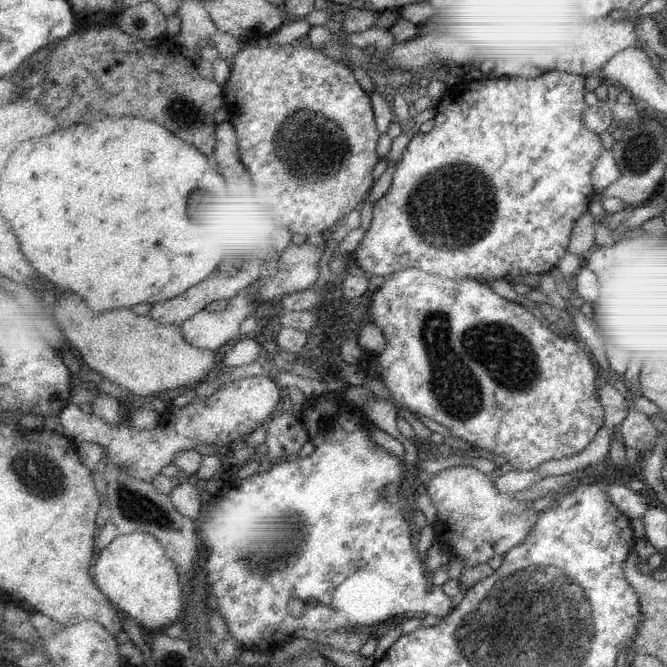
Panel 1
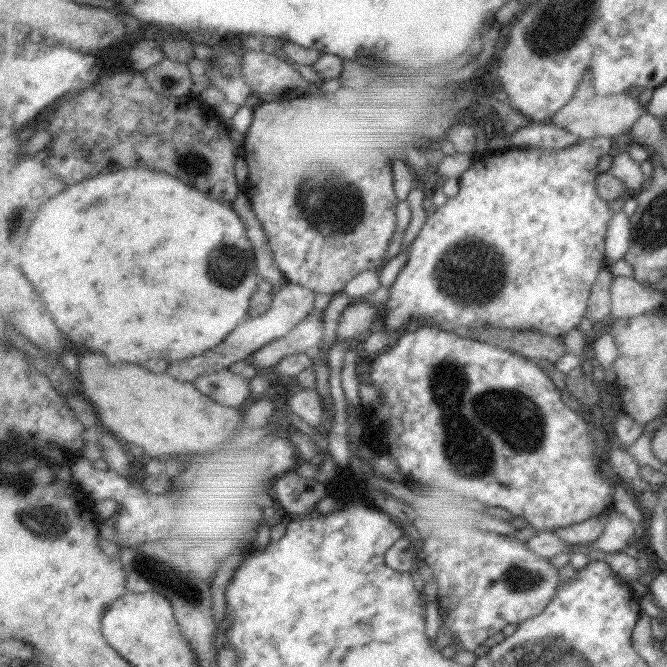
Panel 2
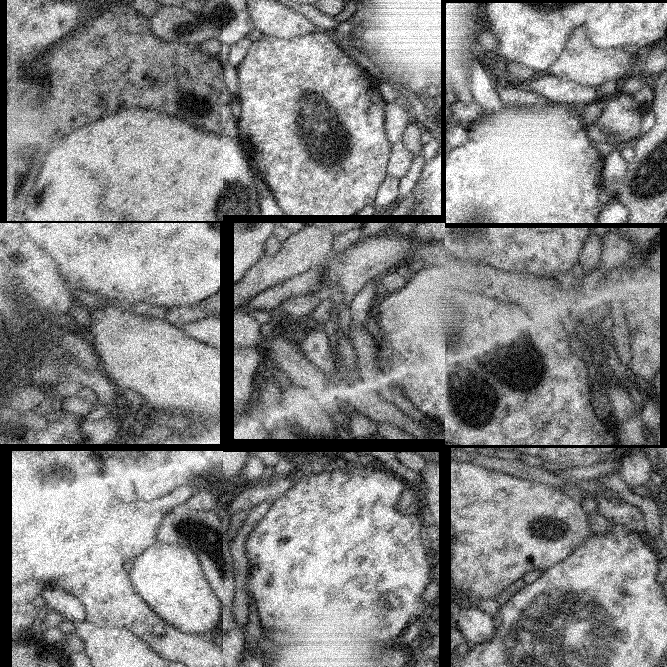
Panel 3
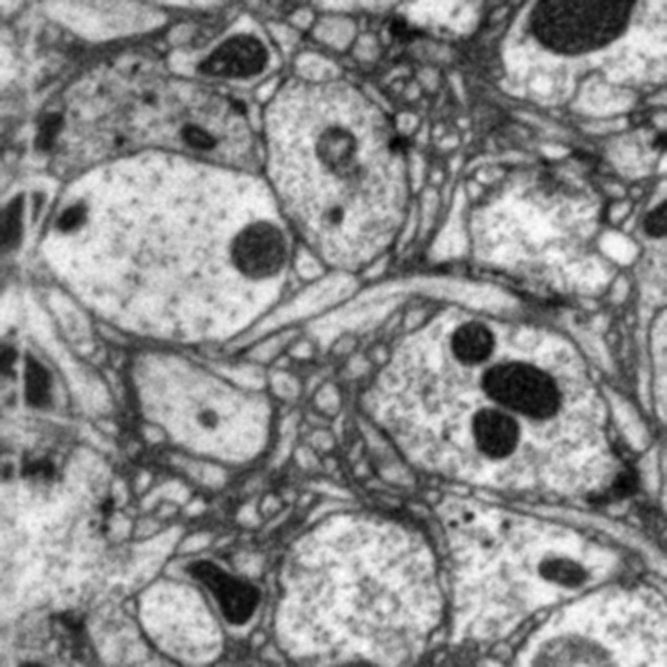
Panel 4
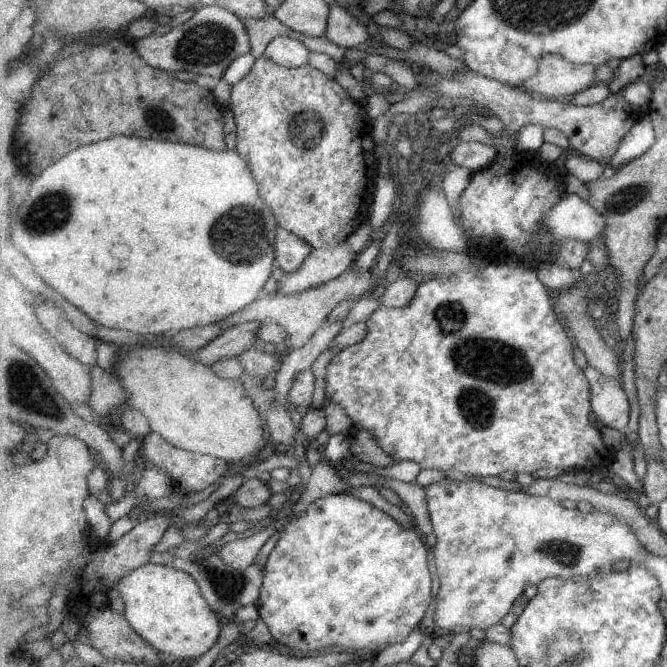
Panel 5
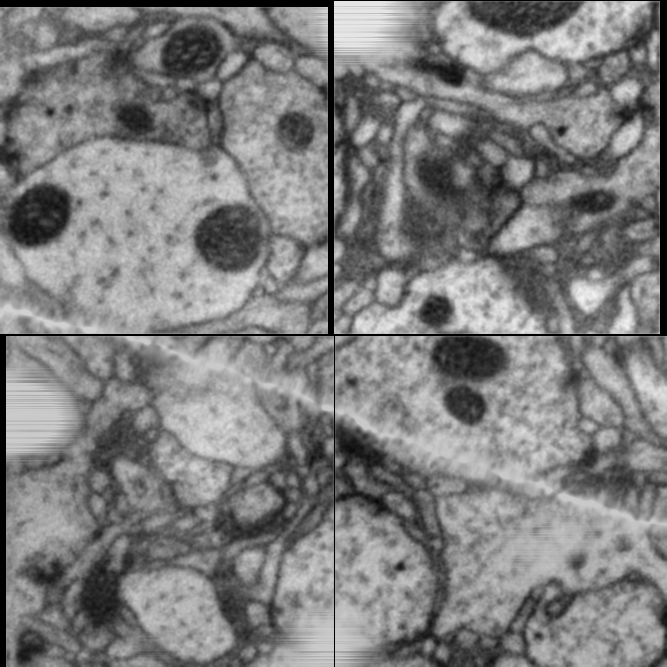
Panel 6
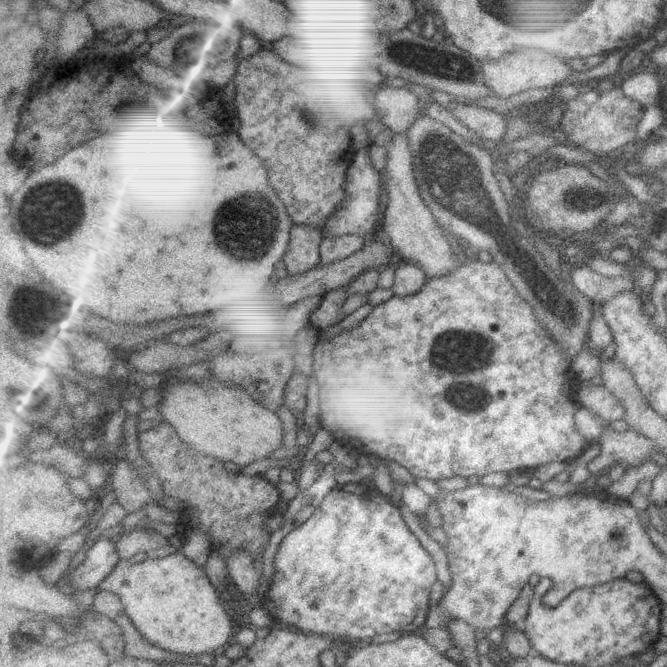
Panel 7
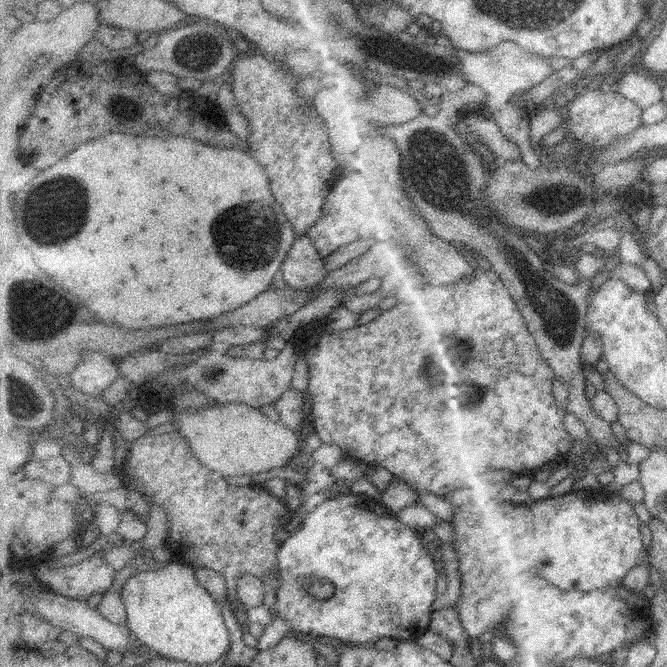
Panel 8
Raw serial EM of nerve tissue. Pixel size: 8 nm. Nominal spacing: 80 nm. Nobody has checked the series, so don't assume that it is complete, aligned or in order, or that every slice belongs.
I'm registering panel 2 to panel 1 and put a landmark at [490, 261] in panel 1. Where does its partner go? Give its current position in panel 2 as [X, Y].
[507, 328]

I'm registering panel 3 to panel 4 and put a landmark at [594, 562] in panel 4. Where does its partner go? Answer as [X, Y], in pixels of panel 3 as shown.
[586, 523]

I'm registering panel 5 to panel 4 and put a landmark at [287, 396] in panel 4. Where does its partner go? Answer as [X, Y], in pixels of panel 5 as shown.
[268, 382]

